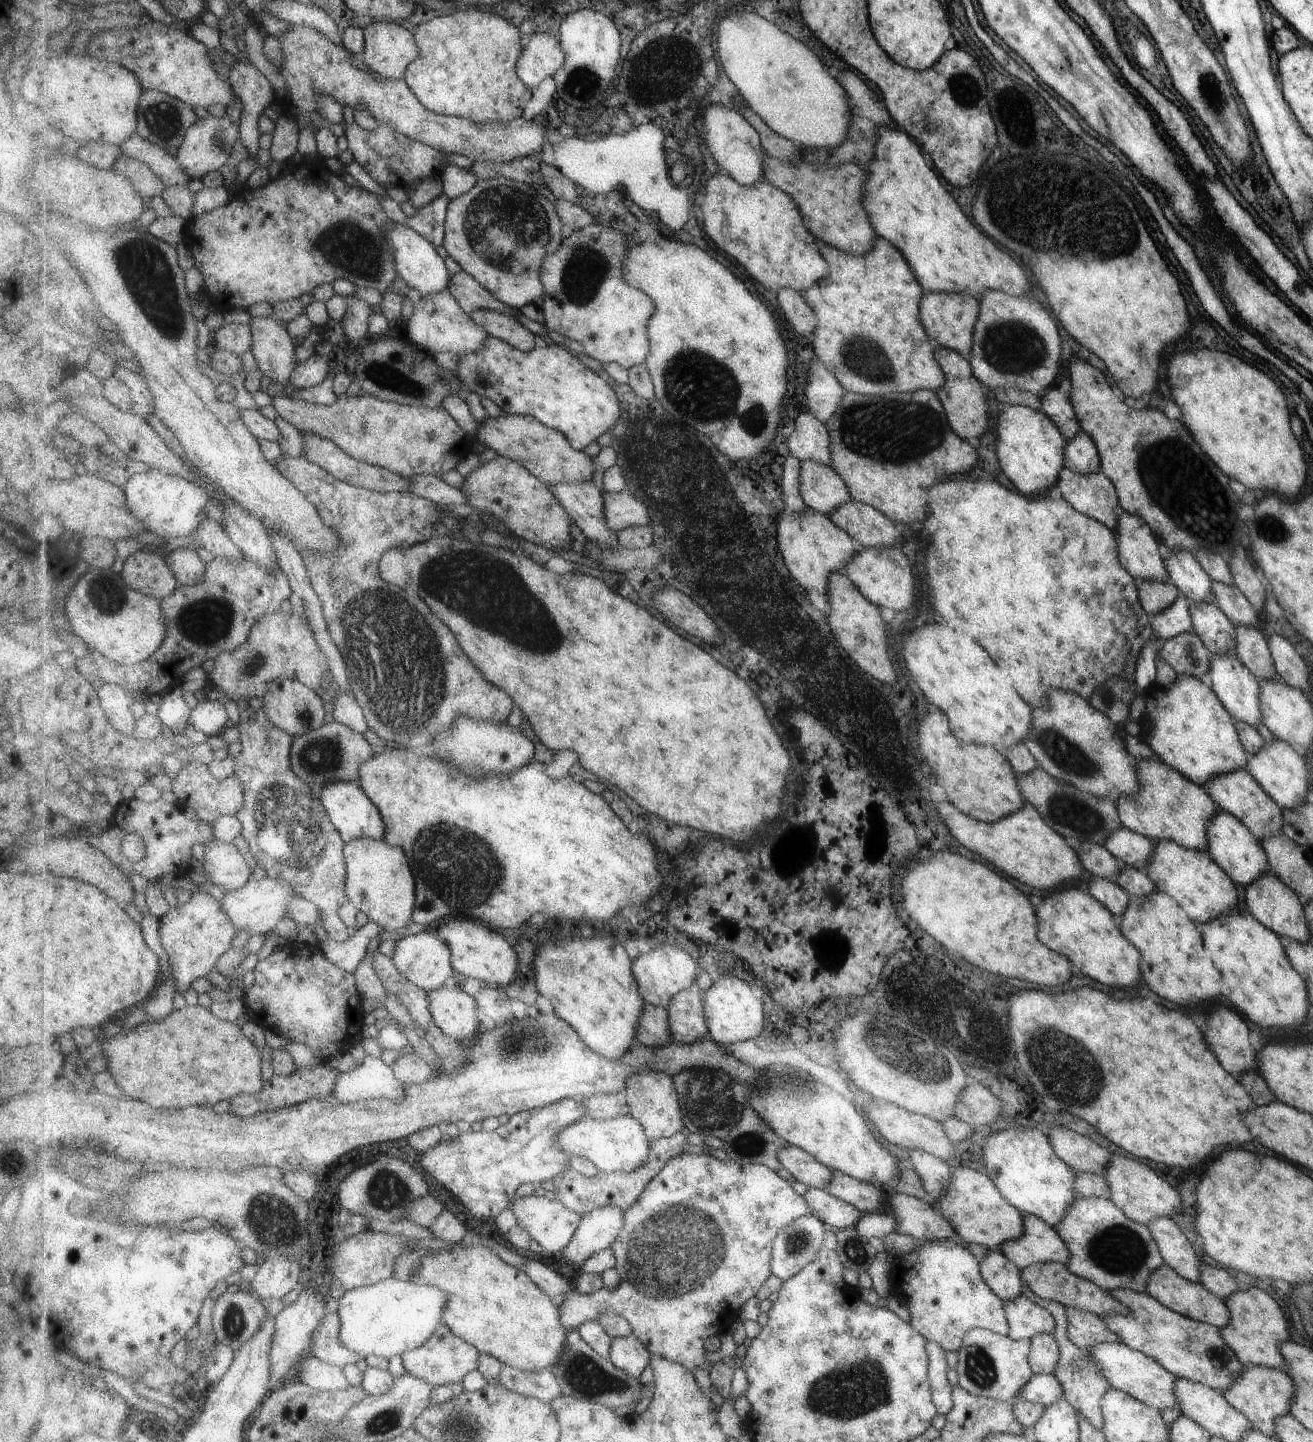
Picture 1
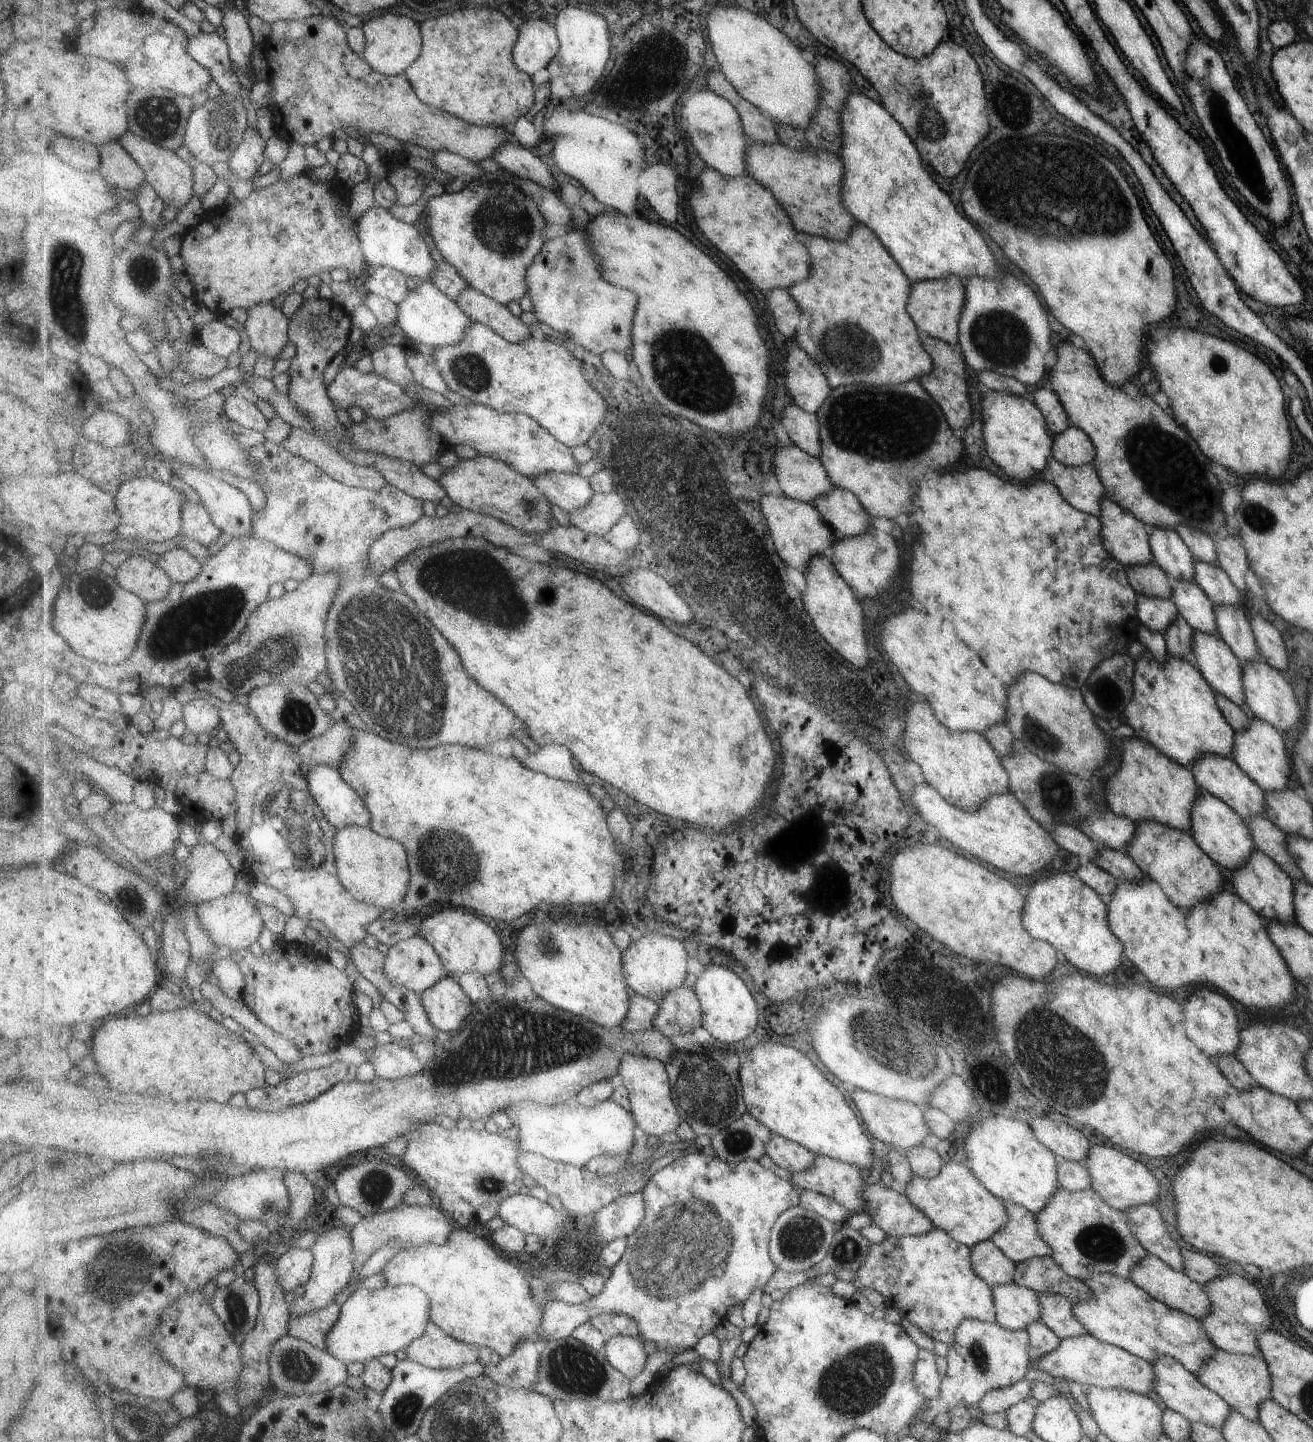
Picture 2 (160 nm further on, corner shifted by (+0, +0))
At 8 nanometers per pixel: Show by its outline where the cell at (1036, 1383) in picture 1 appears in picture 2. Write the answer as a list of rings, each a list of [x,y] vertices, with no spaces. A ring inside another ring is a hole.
[[[1023,1379],[1009,1386],[987,1390],[976,1402],[978,1410],[982,1413],[993,1414],[1008,1409],[1012,1404],[1030,1396],[1030,1381]]]

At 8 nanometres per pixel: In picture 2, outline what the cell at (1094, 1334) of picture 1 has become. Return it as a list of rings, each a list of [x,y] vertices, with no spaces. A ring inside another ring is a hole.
[[[1038,1293],[1038,1320],[1047,1325],[1061,1340],[1085,1334],[1086,1329],[1071,1314],[1072,1302],[1060,1294]]]

